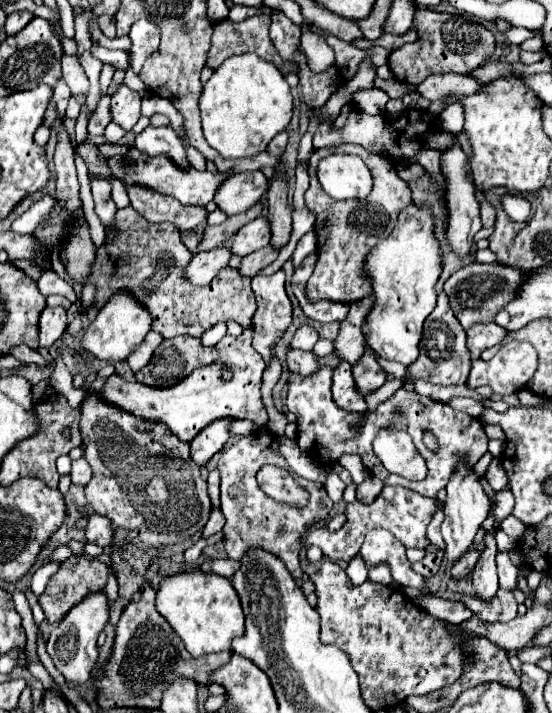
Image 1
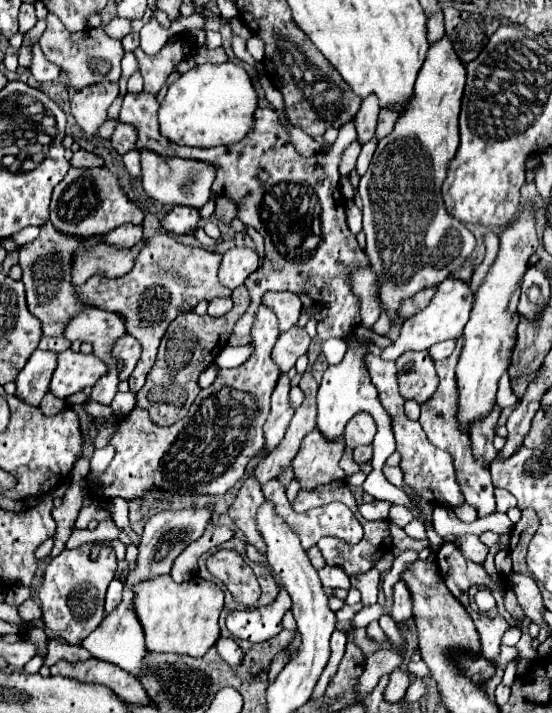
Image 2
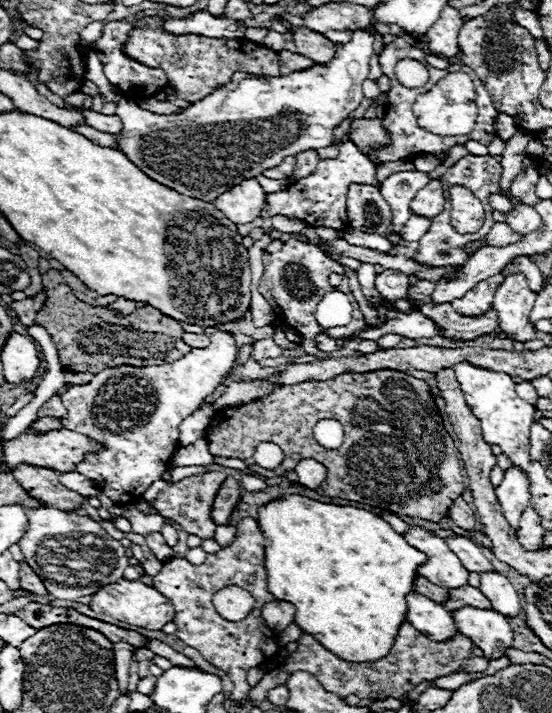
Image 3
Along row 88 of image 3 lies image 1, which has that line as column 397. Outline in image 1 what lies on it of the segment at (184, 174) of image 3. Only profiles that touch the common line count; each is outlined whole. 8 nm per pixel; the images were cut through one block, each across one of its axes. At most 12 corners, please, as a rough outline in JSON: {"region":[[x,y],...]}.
{"region":[[424,204],[398,214],[362,272],[362,332],[410,366],[436,308],[442,250]]}

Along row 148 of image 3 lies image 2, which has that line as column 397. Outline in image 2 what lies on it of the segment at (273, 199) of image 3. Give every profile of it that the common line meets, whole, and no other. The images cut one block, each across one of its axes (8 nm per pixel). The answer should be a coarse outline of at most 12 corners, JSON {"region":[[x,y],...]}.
{"region":[[444,280],[382,360],[462,334],[474,294]]}

